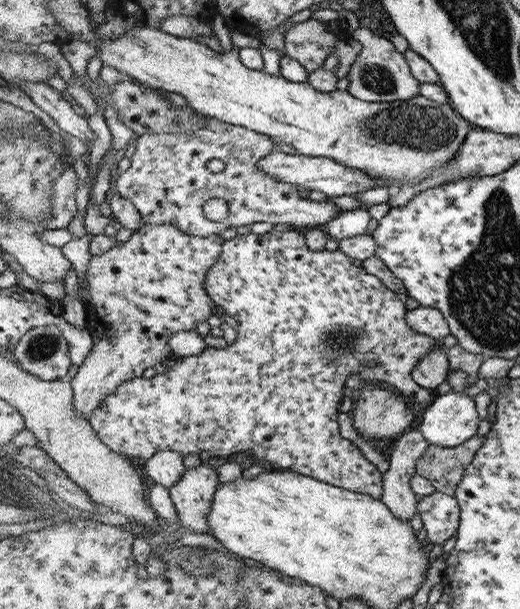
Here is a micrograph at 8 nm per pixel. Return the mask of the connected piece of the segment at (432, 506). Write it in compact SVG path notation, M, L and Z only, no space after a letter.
M435 491L418 500L423 529L427 532L425 541L431 545L443 544L458 531L459 507L457 498Z

